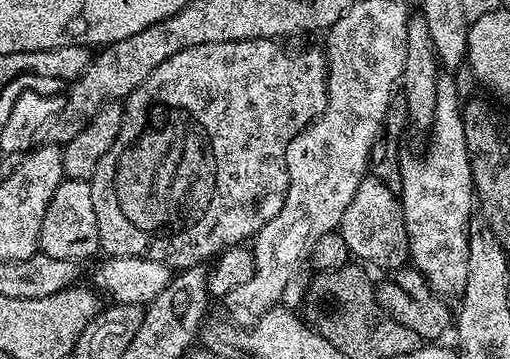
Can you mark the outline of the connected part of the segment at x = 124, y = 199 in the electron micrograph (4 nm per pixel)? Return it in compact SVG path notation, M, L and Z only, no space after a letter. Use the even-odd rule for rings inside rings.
M252 38L238 42L195 44L195 48L183 48L183 52L175 52L171 60L163 60L163 64L159 64L159 68L155 68L155 72L151 72L151 76L147 76L147 80L143 80L143 84L139 84L139 88L135 88L135 92L124 99L123 128L119 128L115 144L107 148L107 153L103 160L99 160L99 168L95 168L89 182L91 200L95 200L95 220L99 224L101 250L106 255L164 262L166 266L180 272L189 266L208 263L216 259L222 250L252 239L264 222L279 216L279 208L283 208L283 200L289 187L289 173L285 167L287 144L291 144L291 140L295 140L301 130L325 111L329 71L324 49L288 54L281 46L280 41L271 38Z

